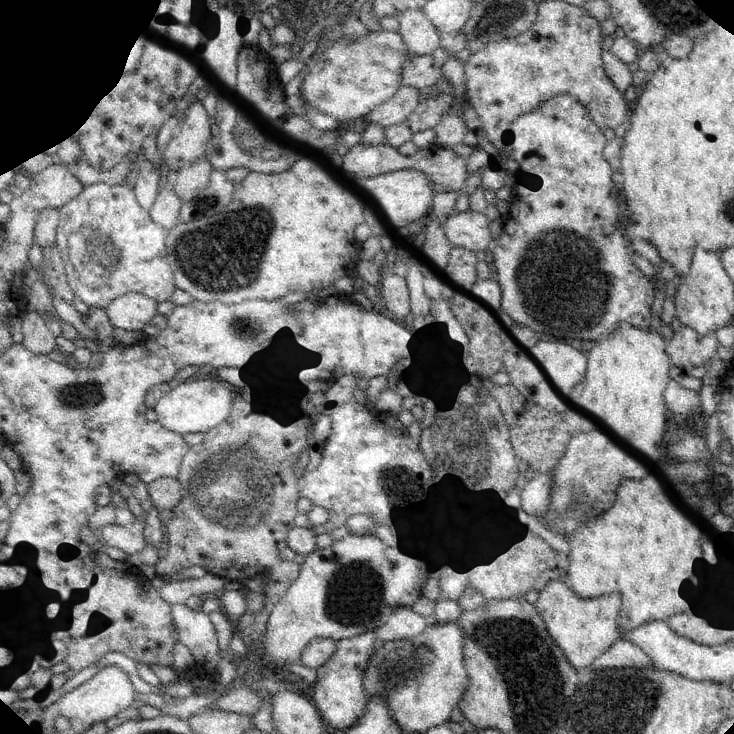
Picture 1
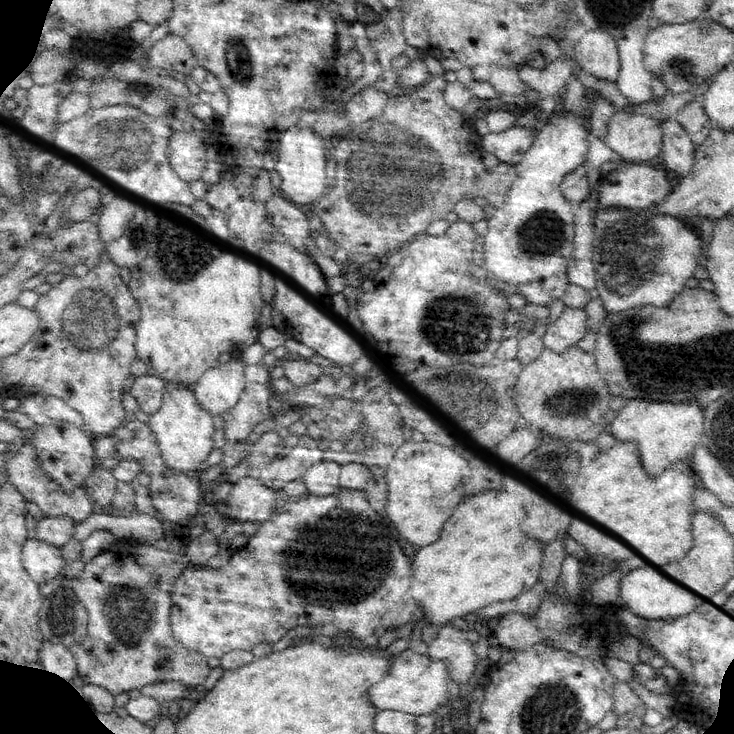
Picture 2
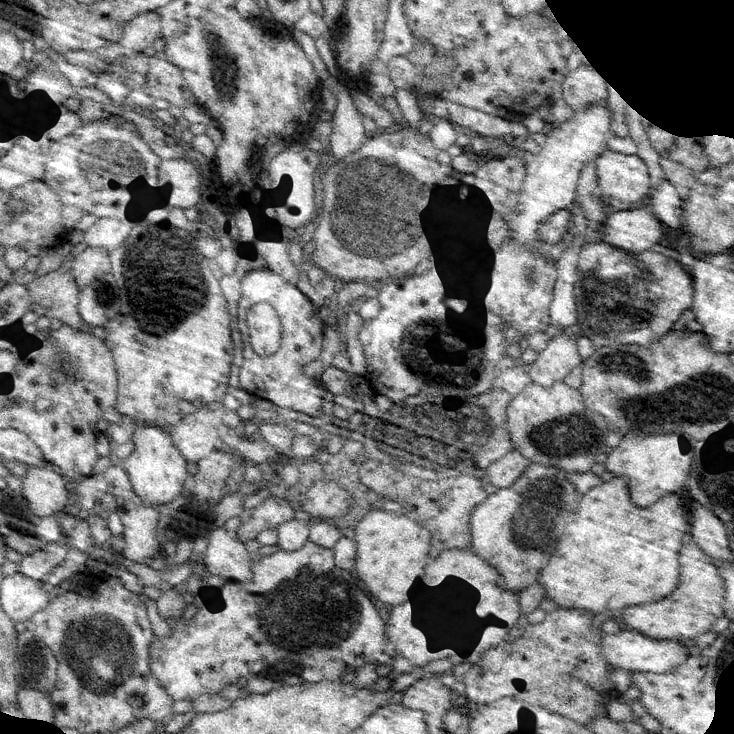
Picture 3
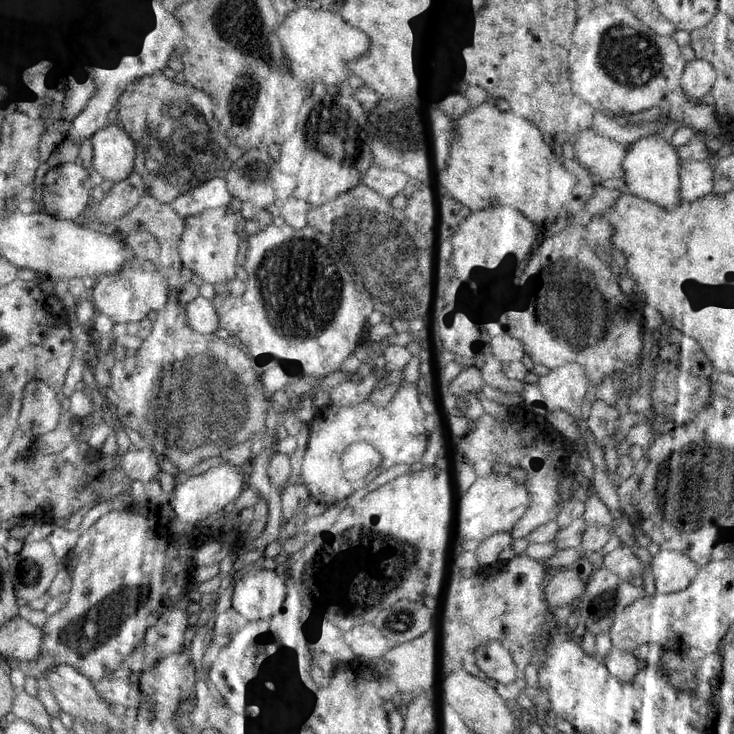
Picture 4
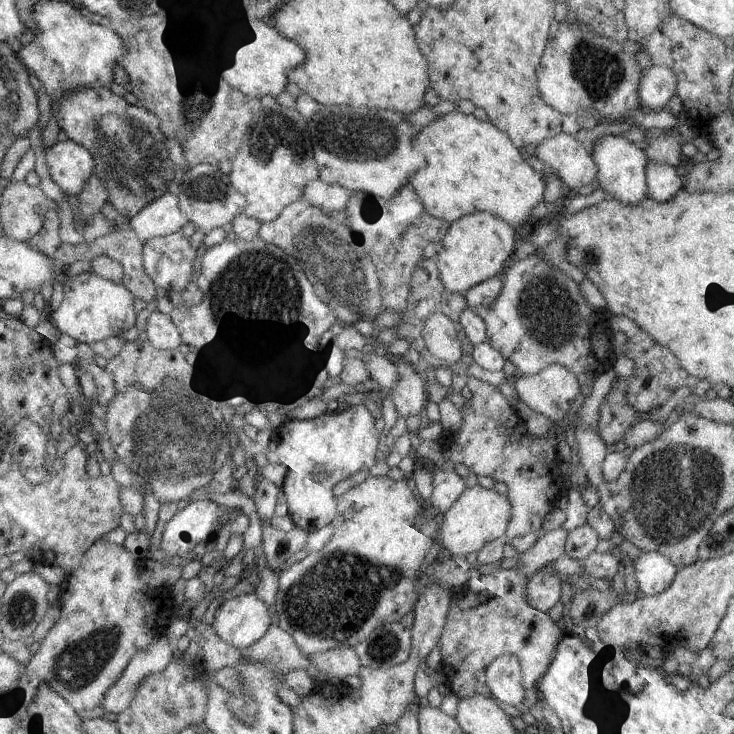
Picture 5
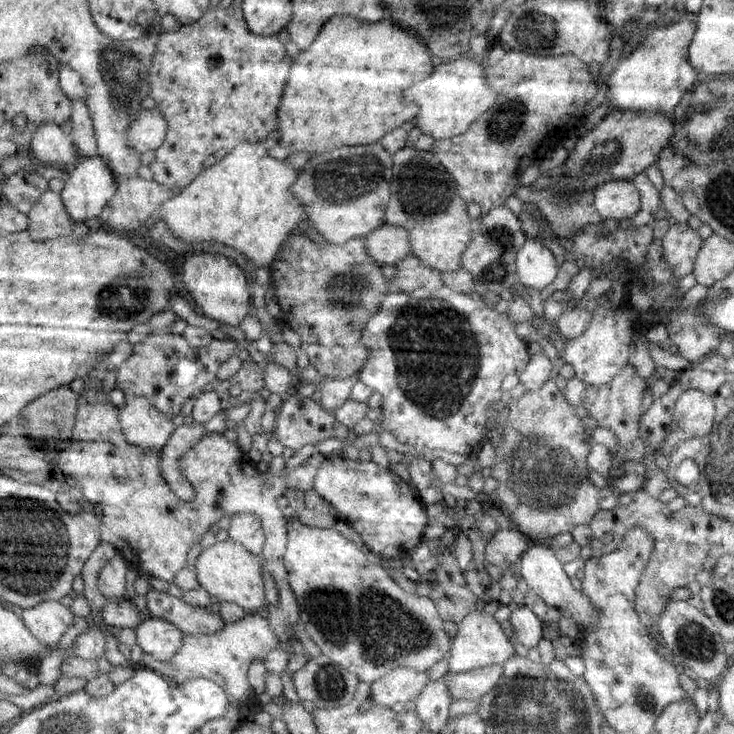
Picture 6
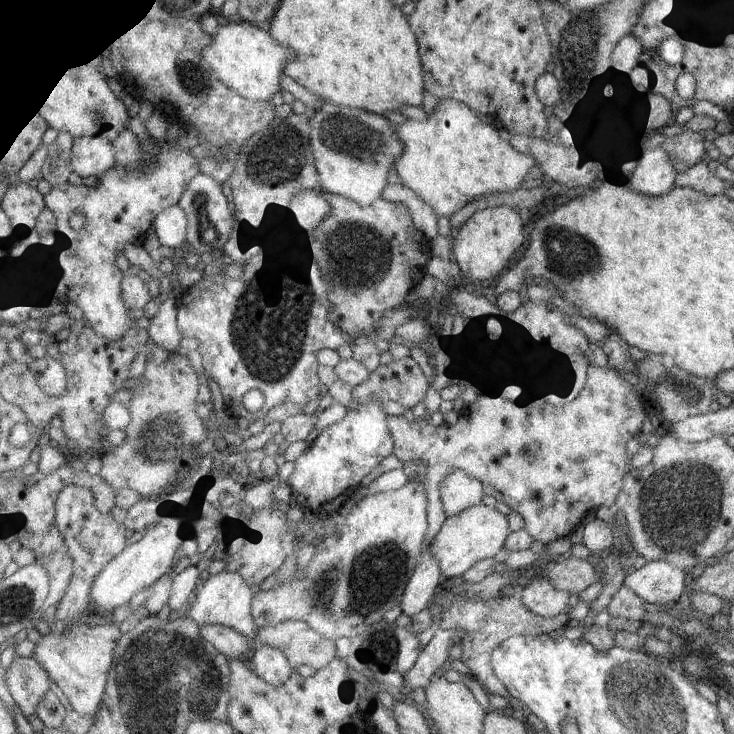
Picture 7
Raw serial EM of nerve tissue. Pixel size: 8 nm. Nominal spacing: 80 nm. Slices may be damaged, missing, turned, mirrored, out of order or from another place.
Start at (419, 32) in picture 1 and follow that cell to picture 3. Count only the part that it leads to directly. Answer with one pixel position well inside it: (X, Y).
(36, 566)

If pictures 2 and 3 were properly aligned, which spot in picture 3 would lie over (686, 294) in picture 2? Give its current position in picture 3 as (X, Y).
(670, 338)

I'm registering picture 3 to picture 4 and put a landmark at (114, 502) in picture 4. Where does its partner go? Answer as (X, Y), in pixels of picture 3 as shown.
(318, 92)

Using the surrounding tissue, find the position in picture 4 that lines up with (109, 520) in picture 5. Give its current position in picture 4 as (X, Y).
(122, 489)

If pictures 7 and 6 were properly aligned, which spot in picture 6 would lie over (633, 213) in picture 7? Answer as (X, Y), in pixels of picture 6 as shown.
(72, 253)

